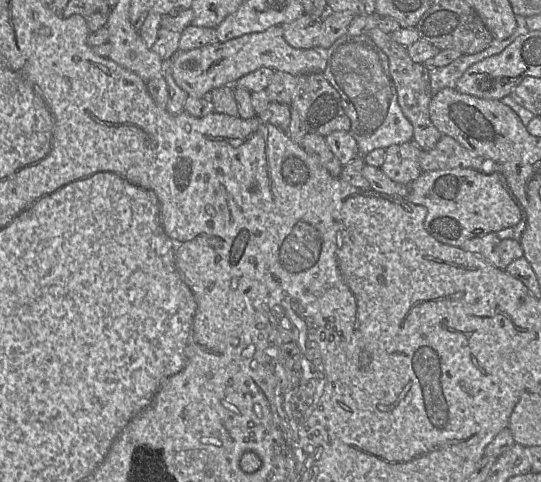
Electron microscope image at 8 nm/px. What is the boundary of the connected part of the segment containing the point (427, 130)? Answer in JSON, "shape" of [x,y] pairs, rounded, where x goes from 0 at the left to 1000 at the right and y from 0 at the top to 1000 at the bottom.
{"shape":[[[699,56],[688,60],[682,75],[717,118],[719,145],[734,187],[738,220],[765,268],[763,293],[782,313],[802,307],[819,278],[802,261],[793,239],[793,216],[799,203],[793,145],[782,133],[765,129],[754,112],[752,98],[728,85],[719,71]]]}

